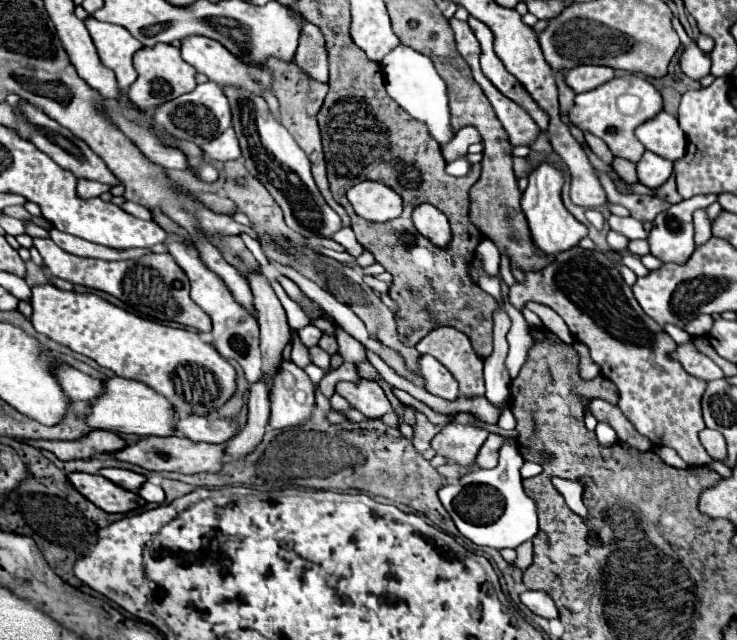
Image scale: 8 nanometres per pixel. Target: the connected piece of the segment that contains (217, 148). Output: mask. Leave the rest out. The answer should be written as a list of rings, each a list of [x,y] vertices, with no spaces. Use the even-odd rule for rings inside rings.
[[[231,127],[223,135],[219,135],[217,139],[213,139],[209,143],[203,143],[201,149],[209,159],[215,159],[215,161],[221,161],[221,163],[241,157],[241,149],[239,149],[235,131]]]

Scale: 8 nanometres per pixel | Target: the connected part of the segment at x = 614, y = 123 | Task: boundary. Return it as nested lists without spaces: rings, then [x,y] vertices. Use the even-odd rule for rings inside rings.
[[[627,73],[623,77],[611,79],[603,87],[575,95],[573,107],[569,109],[569,119],[583,133],[587,131],[587,133],[593,133],[595,137],[603,139],[607,143],[607,147],[611,149],[613,157],[621,157],[631,163],[637,163],[641,159],[641,155],[645,153],[645,147],[633,137],[635,129],[641,123],[645,123],[647,119],[655,117],[661,109],[663,109],[663,99],[661,99],[659,91],[643,77]]]

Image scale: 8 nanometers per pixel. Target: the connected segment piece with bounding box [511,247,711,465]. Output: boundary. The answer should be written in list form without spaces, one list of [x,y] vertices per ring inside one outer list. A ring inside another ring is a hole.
[[[581,247],[563,251],[563,255],[557,255],[555,261],[549,263],[545,269],[527,271],[523,281],[515,281],[515,285],[511,287],[511,303],[523,309],[529,301],[537,301],[551,307],[567,323],[571,335],[589,347],[591,359],[601,367],[601,375],[613,381],[619,391],[617,407],[641,435],[645,435],[655,445],[673,447],[687,465],[711,463],[709,453],[699,443],[699,431],[703,429],[699,399],[707,383],[685,373],[679,361],[671,357],[671,353],[677,347],[675,341],[641,309],[641,305],[633,297],[631,287],[623,281],[623,277],[617,271],[617,265],[611,263],[609,257],[605,257],[599,251],[587,251]]]

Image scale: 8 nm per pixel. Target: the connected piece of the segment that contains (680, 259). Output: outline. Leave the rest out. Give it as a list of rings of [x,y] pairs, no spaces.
[[[697,195],[659,213],[647,235],[649,253],[663,263],[687,263],[695,249],[691,215],[697,207],[709,207],[711,203],[715,203],[715,195]]]

